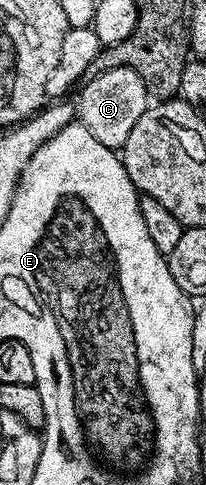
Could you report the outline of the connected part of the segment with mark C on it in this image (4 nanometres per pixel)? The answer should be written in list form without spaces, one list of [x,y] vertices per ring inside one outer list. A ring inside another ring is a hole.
[[[119,67],[97,74],[97,78],[86,81],[82,88],[83,93],[77,99],[78,119],[87,127],[89,134],[101,142],[101,146],[122,149],[125,138],[129,138],[133,126],[137,126],[137,118],[148,110],[149,97],[145,83],[133,69]]]

